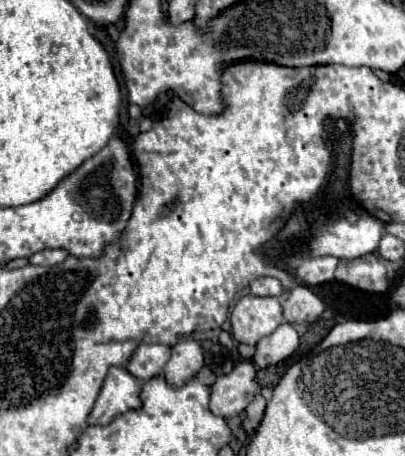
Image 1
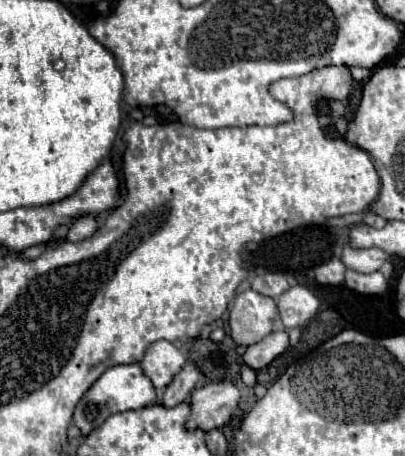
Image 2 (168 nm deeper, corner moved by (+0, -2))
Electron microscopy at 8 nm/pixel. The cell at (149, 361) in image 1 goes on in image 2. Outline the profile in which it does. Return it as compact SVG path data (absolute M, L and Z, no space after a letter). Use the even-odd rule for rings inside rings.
M156 341L156 345L148 349L140 365L144 373L148 373L154 387L164 389L176 377L176 373L180 373L180 369L186 365L186 357L172 343Z

